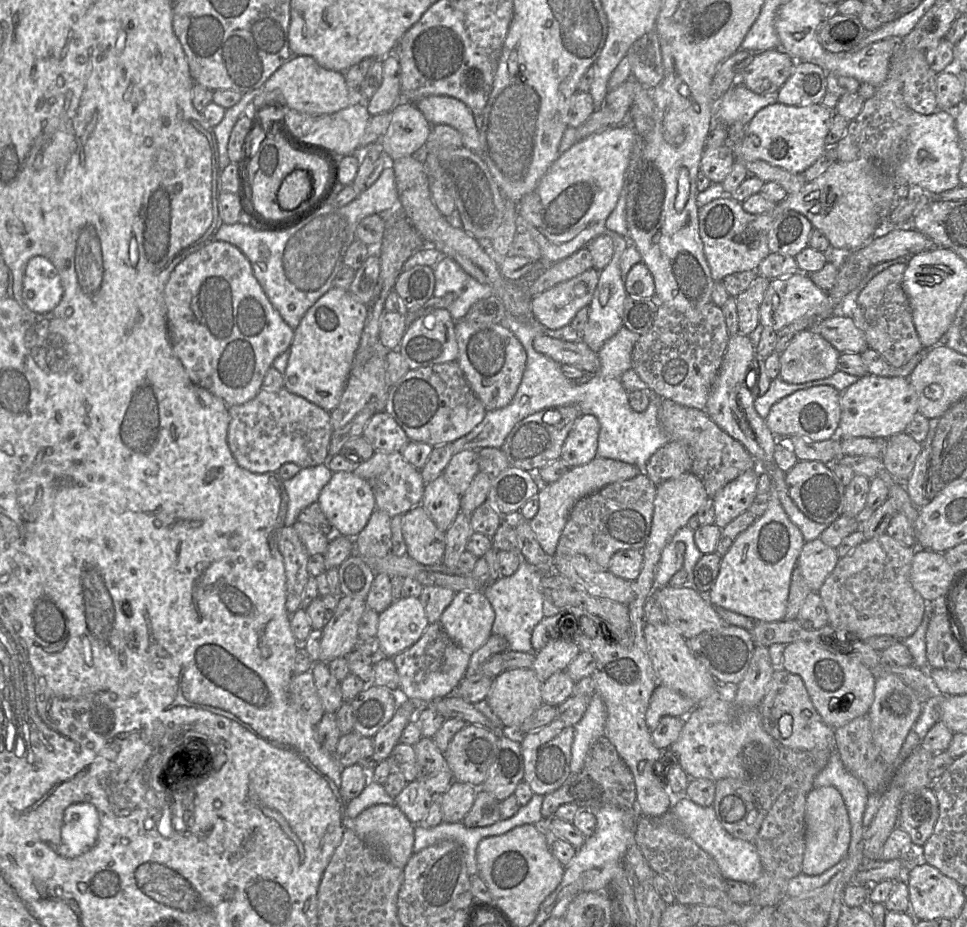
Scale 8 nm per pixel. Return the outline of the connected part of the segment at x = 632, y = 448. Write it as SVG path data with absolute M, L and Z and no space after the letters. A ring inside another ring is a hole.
M507 313L500 323L518 338L526 351L526 367L521 382L513 399L504 409L487 411L483 420L472 431L451 443L453 454L463 450L501 448L512 428L523 418L545 408L569 405L577 405L582 414L593 414L598 419L600 432L597 456L601 458L635 465L643 472L650 457L669 442L658 419L659 400L662 398L649 392L647 409L635 412L629 405L628 391L621 382L623 373L632 368L631 353L640 335L623 325L599 350L600 368L596 375L587 382L576 383L564 375L561 364L536 351L533 346L534 338L542 334L566 341L579 340L580 333L570 324L551 330L534 316L527 321L519 321Z

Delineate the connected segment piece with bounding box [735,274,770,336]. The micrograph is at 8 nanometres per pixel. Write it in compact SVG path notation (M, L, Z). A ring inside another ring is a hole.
M758 274L748 288L735 297L741 334L748 336L760 323L760 305L769 281L768 278Z

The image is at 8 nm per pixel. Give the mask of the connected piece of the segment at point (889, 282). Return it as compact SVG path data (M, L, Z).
M904 263L892 265L869 281L858 296L852 316L855 325L864 333L868 347L880 353L895 367L902 366L923 349L909 299L903 289L906 268Z

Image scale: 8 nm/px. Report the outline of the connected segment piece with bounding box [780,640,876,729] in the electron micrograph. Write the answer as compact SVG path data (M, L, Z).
M803 640L786 644L780 666L801 677L813 706L833 729L868 714L874 700L876 672L858 658L835 654L814 642Z

